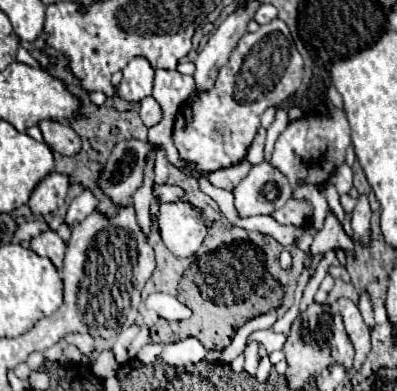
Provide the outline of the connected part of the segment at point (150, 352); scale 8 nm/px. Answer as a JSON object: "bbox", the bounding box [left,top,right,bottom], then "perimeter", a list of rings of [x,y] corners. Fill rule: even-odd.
{"bbox":[136,343,162,363],"perimeter":[[[148,343],[148,345],[144,345],[144,347],[136,353],[136,357],[138,357],[142,363],[154,363],[154,361],[160,357],[160,353],[162,353],[162,345]]]}

